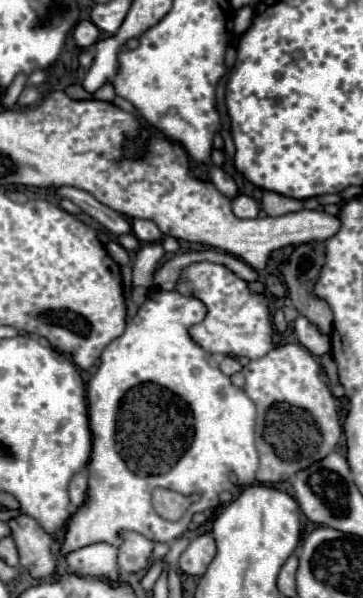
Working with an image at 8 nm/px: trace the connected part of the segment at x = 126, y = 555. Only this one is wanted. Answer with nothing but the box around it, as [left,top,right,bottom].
[117,531,155,573]

